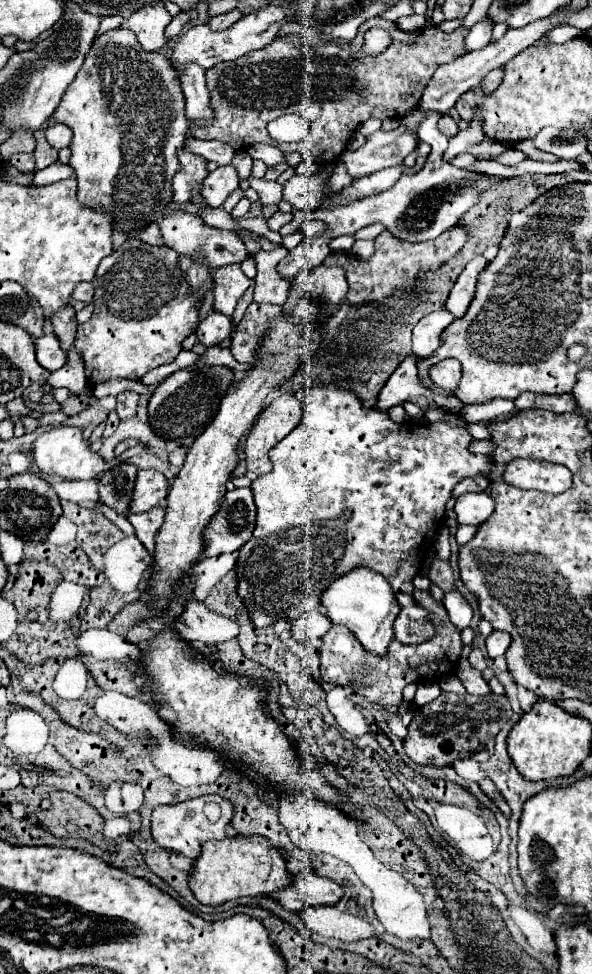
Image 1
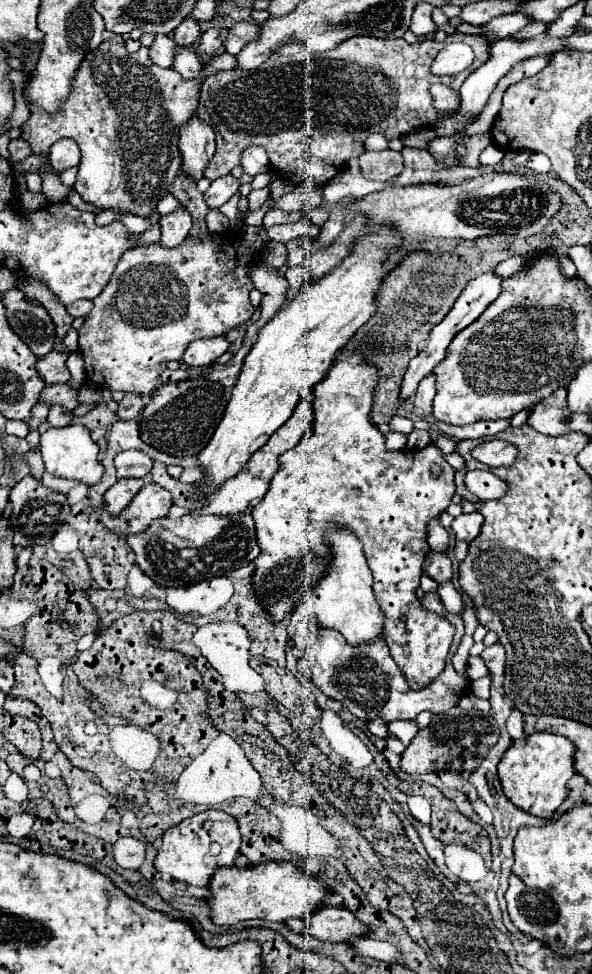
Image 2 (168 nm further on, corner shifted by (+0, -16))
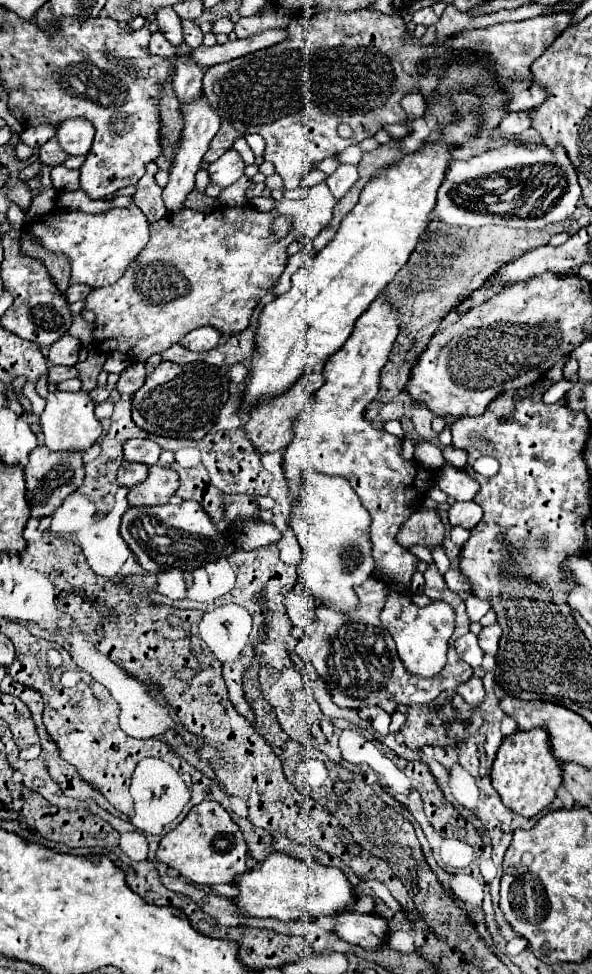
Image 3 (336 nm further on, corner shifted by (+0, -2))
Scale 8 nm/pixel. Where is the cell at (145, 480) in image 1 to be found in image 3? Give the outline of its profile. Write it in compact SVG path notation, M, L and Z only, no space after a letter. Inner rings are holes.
M152 466L148 470L148 478L138 486L128 490L128 504L130 506L154 506L154 504L168 504L170 496L178 490L178 472L166 466Z

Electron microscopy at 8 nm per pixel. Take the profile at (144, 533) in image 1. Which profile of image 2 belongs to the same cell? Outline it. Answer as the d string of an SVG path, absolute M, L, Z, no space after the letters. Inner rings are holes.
M186 514L178 520L160 518L144 532L128 536L126 542L136 552L136 564L144 570L144 574L164 588L188 586L216 576L226 576L232 570L250 564L260 554L250 514Z

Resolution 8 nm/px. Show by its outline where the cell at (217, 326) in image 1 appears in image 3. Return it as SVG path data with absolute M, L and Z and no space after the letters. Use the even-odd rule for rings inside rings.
M204 326L204 328L196 328L188 332L186 338L180 340L180 346L192 352L208 352L218 344L218 340L220 340L220 332L216 328Z

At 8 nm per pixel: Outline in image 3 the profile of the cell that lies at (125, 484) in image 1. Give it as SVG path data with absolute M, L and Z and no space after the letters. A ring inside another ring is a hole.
M124 462L118 470L118 484L124 488L136 486L138 482L146 480L146 474L148 474L148 466L136 462Z

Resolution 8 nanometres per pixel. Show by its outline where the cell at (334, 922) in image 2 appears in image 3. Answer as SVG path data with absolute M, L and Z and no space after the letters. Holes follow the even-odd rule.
M336 914L336 934L348 944L356 944L364 950L378 950L388 936L388 922L374 914Z

